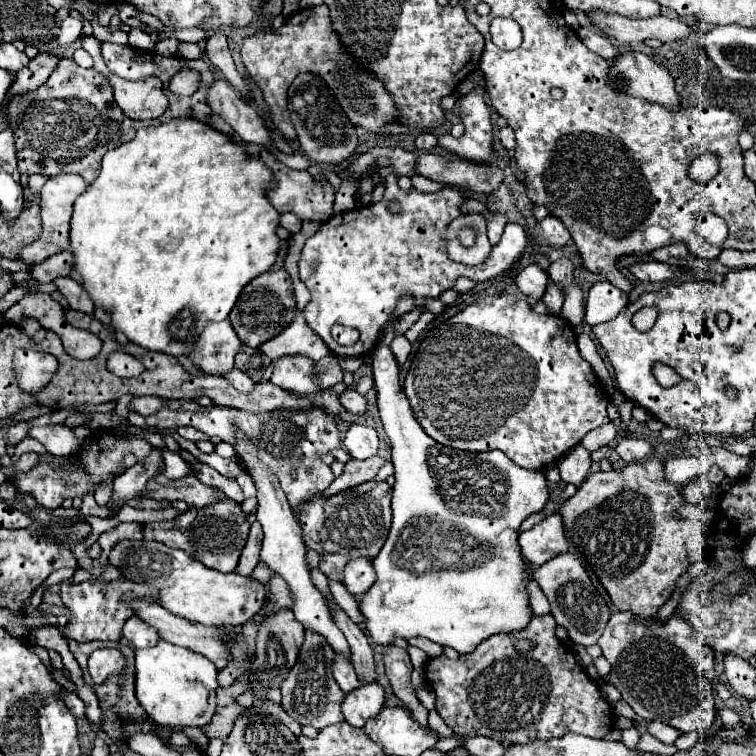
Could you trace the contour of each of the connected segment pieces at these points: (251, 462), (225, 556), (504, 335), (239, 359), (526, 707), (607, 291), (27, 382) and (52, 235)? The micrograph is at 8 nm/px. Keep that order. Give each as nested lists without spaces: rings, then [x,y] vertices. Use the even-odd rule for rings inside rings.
[[[238,432],[238,440],[234,444],[234,450],[236,450],[236,456],[244,462],[246,470],[248,470],[248,474],[250,474],[254,486],[256,486],[256,496],[258,496],[256,518],[264,528],[264,542],[262,542],[260,558],[276,574],[280,574],[288,582],[288,586],[294,594],[292,612],[294,612],[296,620],[306,630],[314,630],[314,632],[322,634],[336,652],[350,654],[350,646],[346,644],[346,638],[336,628],[322,594],[314,588],[314,584],[310,580],[310,572],[308,572],[308,566],[306,566],[306,546],[304,546],[304,540],[302,540],[302,528],[300,528],[298,520],[294,518],[294,512],[292,512],[292,508],[286,500],[286,494],[282,492],[282,488],[278,488],[278,478],[270,476],[270,472],[266,472],[266,468],[262,468],[262,462],[258,460],[258,448],[254,448],[254,444],[250,444],[250,440],[246,440],[246,436],[242,436],[242,432]]]
[[[220,500],[206,508],[188,508],[186,512],[178,514],[172,520],[162,522],[150,522],[144,526],[144,540],[162,542],[168,548],[180,548],[186,554],[194,556],[196,560],[202,560],[204,566],[214,568],[218,572],[234,572],[240,552],[244,548],[244,538],[248,538],[250,524],[246,520],[246,514],[242,512],[242,506],[234,500]]]
[[[510,294],[480,298],[464,312],[430,330],[412,358],[404,392],[416,420],[436,442],[468,452],[502,450],[528,470],[544,470],[546,464],[558,462],[590,430],[610,422],[606,414],[608,394],[606,390],[602,392],[594,370],[578,354],[574,328],[560,316],[534,314],[528,302]]]
[[[246,344],[240,346],[240,352],[236,354],[236,368],[246,372],[256,384],[260,384],[260,380],[262,380],[266,368],[270,366],[270,362],[272,360],[266,354],[262,354],[254,348],[248,348]]]
[[[534,616],[528,628],[512,634],[490,636],[472,654],[464,654],[458,660],[450,660],[444,654],[430,658],[424,666],[424,674],[436,692],[436,710],[446,726],[458,736],[488,736],[504,744],[526,744],[532,740],[560,738],[568,732],[576,732],[588,738],[604,738],[612,728],[612,706],[604,700],[598,686],[590,680],[584,668],[576,662],[574,654],[554,636],[554,630],[554,616]],[[518,638],[530,638],[534,648],[526,654],[518,652],[514,648]]]
[[[596,282],[588,292],[584,322],[590,324],[590,326],[608,322],[614,316],[618,316],[618,312],[626,304],[628,304],[628,294],[626,292],[618,290],[610,282]]]
[[[18,350],[14,354],[14,372],[18,376],[18,384],[22,390],[36,394],[40,392],[48,378],[54,376],[56,364],[50,360],[48,354],[38,350]]]
[[[58,174],[54,178],[50,178],[44,188],[42,188],[42,202],[40,202],[40,208],[42,208],[42,236],[28,244],[20,258],[18,260],[24,260],[28,264],[38,264],[62,250],[68,250],[70,248],[70,218],[72,218],[72,206],[74,206],[74,200],[86,190],[86,182],[82,176],[76,176],[76,174]]]

